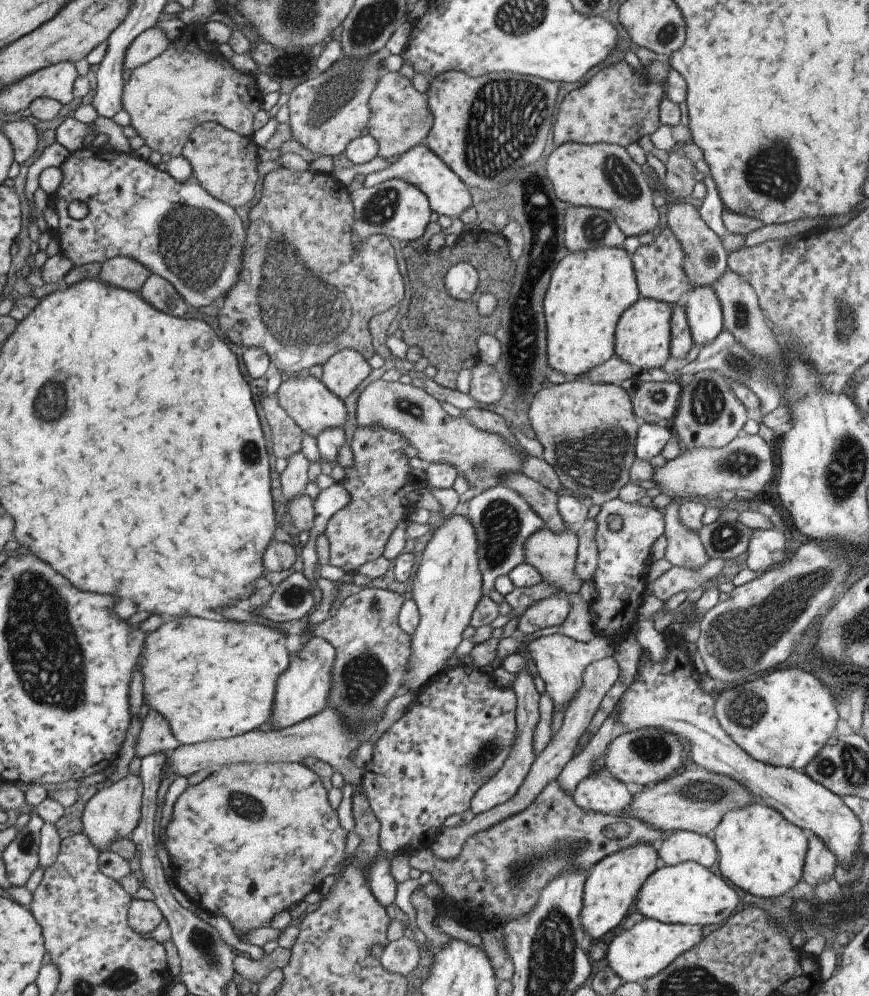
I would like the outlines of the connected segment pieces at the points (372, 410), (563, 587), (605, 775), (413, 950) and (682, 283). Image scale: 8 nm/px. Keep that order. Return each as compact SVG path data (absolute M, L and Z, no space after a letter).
M382 379L369 382L356 401L356 426L381 426L389 432L401 434L408 444L416 448L416 457L427 464L451 464L457 475L478 494L499 485L505 472L521 473L523 454L507 444L505 438L475 428L463 414L450 416L441 405L423 389L407 380L387 382Z
M544 526L528 536L525 544L521 546L522 562L533 566L545 584L551 584L561 592L560 596L575 594L582 584L581 580L575 576L575 556L578 544L577 534L571 528L566 527L563 532L553 534L549 528Z
M604 768L580 780L572 796L575 806L605 815L622 814L631 804L625 783L615 780Z
M407 937L398 938L384 946L378 959L385 972L406 976L419 960L418 944Z
M669 227L663 228L649 244L640 245L631 255L638 293L641 296L664 302L670 306L682 302L691 289L683 272L683 250Z

